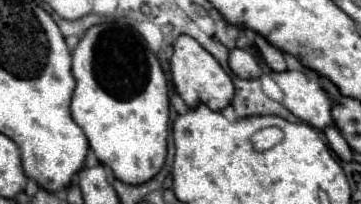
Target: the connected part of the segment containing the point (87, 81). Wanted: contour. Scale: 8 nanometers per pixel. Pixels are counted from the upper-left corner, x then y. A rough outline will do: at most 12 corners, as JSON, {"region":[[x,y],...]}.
{"region":[[135,28],[75,46],[71,116],[115,178],[167,156],[169,96]]}

